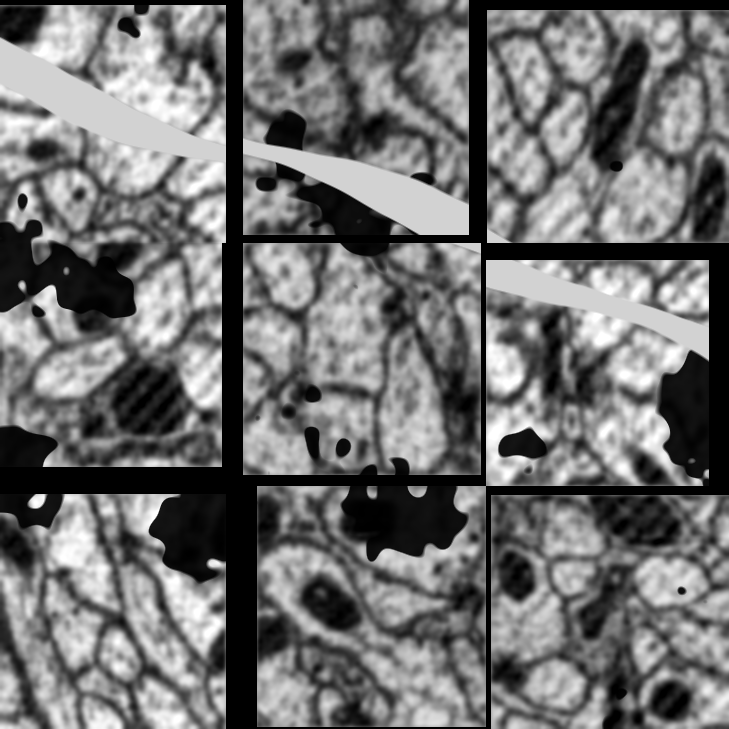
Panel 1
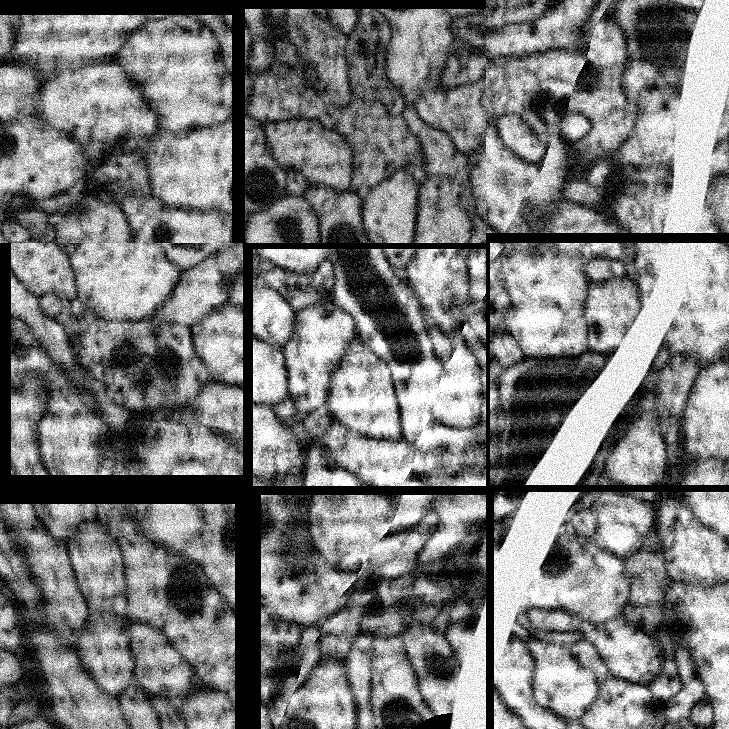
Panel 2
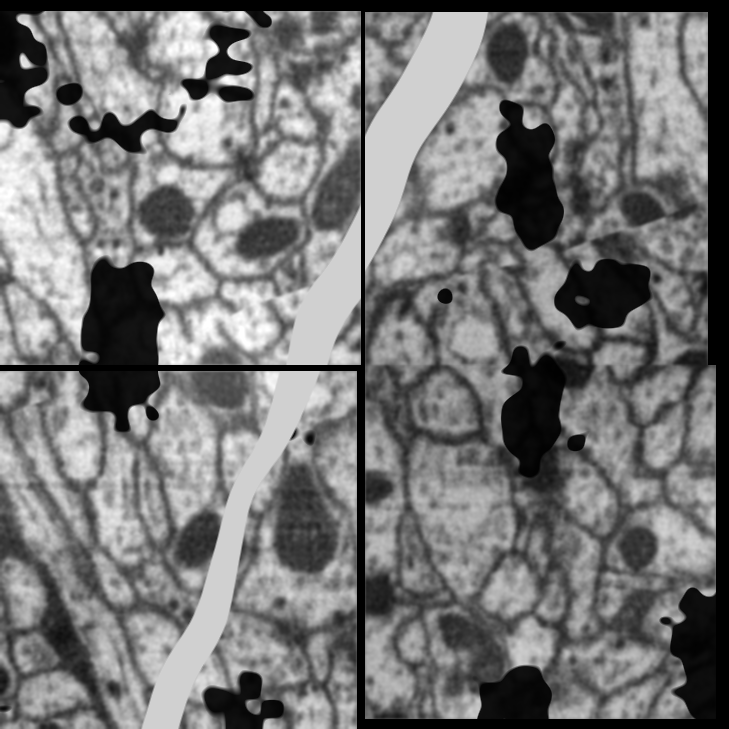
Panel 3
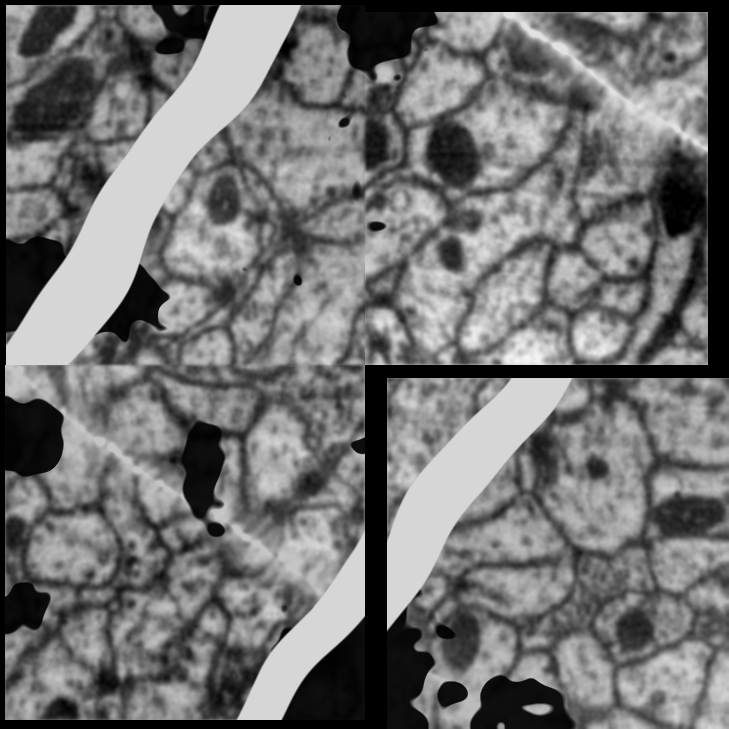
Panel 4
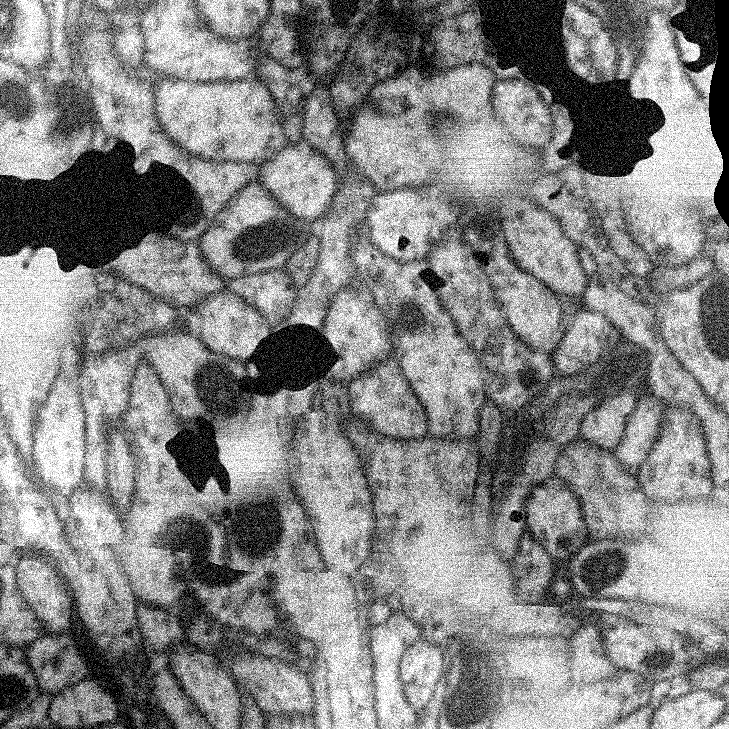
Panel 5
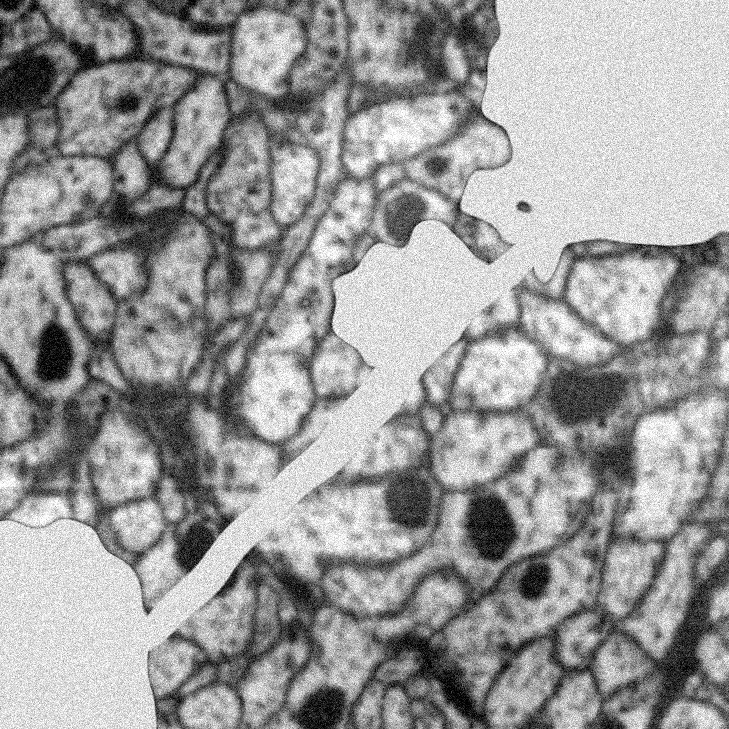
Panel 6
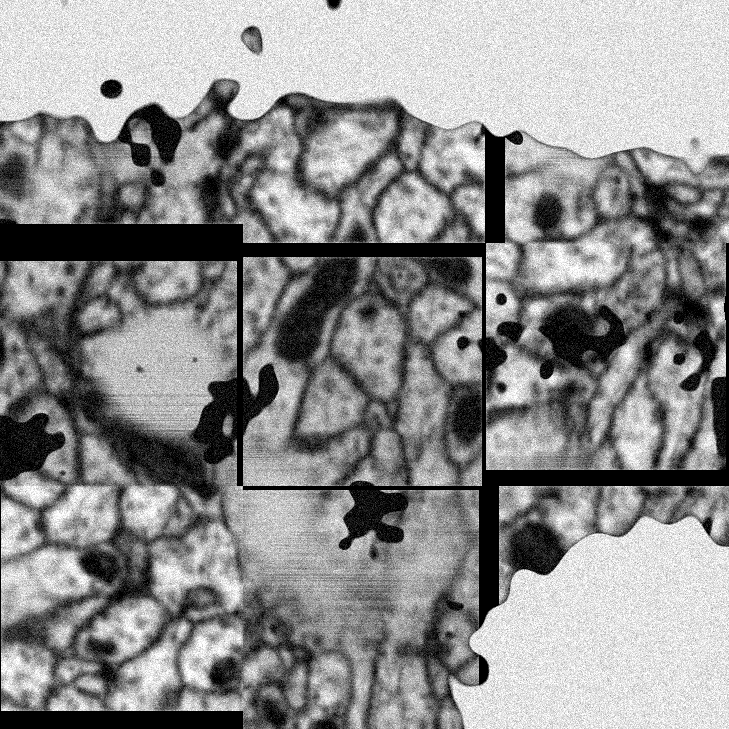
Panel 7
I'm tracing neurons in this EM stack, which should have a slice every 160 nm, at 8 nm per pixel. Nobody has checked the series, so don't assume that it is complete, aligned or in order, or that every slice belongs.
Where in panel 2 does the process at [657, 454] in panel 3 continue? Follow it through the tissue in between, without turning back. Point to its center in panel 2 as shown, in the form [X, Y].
[719, 421]

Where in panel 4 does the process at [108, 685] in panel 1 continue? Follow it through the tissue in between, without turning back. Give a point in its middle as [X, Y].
[626, 298]

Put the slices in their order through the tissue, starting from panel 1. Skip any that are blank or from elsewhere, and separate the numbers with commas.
1, 4, 6, 2, 7, 5, 3

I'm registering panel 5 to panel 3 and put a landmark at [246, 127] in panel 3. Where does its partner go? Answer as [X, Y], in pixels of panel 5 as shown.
[266, 118]

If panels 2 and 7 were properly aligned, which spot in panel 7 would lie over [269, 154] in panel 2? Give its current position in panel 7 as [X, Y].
[433, 146]

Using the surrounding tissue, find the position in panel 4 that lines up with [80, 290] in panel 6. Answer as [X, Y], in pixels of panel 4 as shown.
[88, 656]

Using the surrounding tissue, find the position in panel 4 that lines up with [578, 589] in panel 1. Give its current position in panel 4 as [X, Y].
[167, 213]

